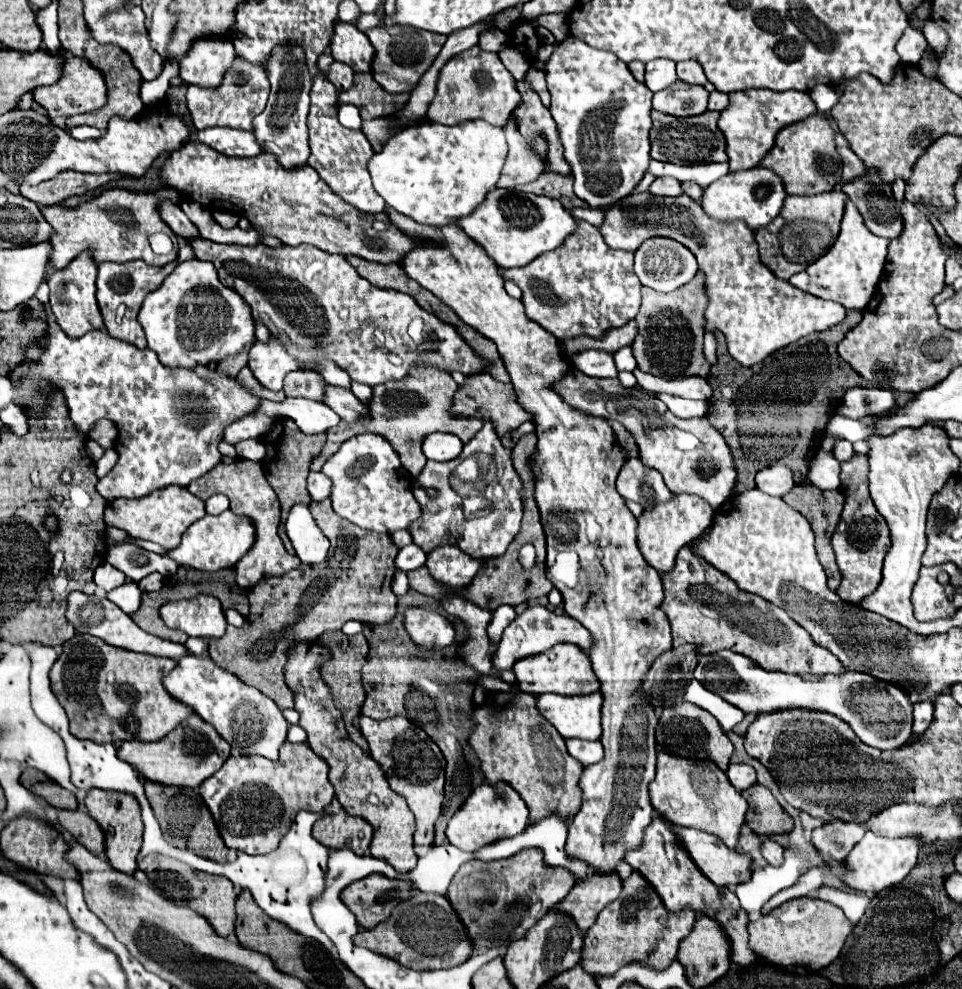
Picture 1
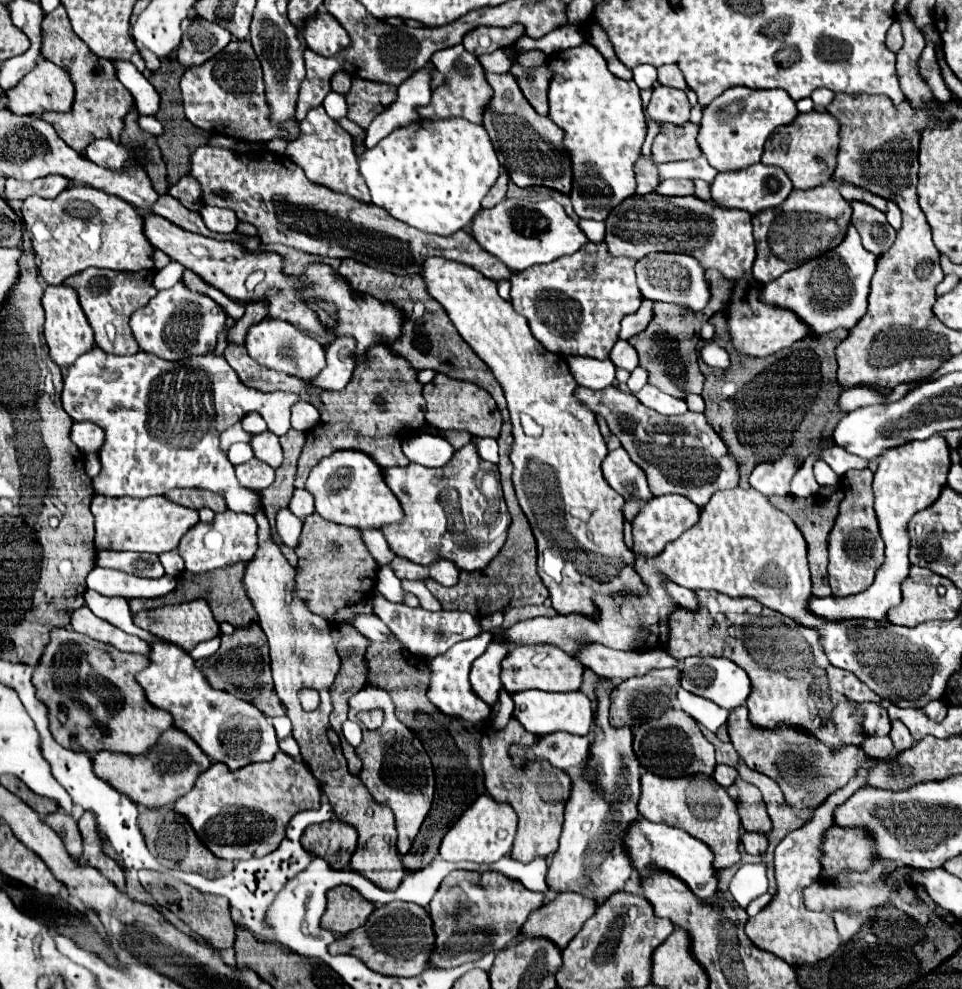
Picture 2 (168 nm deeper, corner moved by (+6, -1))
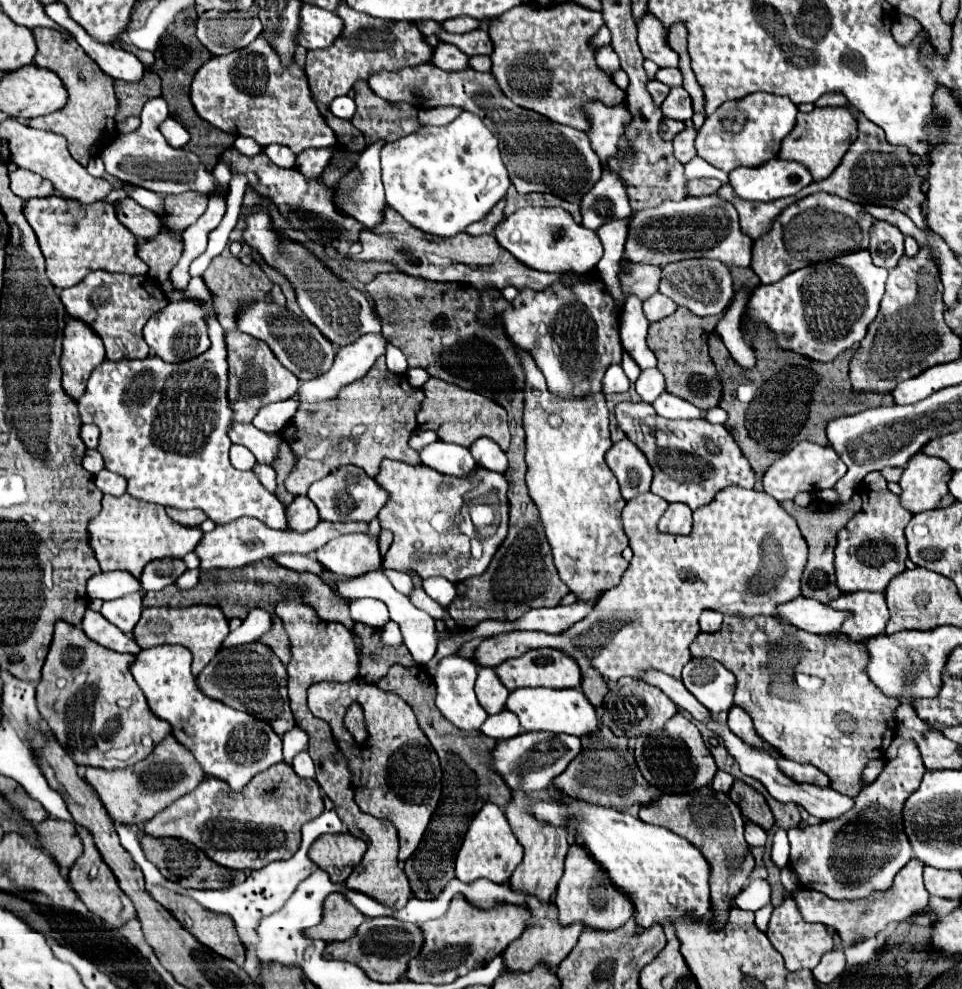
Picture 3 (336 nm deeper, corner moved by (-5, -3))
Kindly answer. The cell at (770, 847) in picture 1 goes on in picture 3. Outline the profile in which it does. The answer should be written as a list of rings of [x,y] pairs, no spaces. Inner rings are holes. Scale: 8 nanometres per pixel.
[[[748,822],[744,836],[746,836],[748,846],[764,846],[766,844],[766,832],[760,826],[752,824],[752,822]]]

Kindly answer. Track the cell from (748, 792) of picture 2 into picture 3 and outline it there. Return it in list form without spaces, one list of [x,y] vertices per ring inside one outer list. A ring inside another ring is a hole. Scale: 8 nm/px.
[[[736,780],[730,794],[728,794],[742,810],[742,816],[750,822],[758,824],[764,830],[770,830],[774,826],[774,816],[760,792],[756,792],[752,786]]]

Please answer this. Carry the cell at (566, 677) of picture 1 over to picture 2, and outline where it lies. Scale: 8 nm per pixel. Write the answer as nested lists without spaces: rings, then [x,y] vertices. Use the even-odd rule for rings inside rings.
[[[513,646],[501,662],[501,682],[509,694],[539,688],[549,692],[571,692],[579,690],[583,682],[583,666],[577,658],[565,654],[557,646]]]

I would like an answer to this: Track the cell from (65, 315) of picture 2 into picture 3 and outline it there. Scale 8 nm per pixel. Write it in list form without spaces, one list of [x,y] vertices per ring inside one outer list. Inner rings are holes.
[[[70,316],[66,320],[62,346],[62,384],[68,396],[78,400],[86,388],[90,372],[104,362],[104,344],[86,322]]]

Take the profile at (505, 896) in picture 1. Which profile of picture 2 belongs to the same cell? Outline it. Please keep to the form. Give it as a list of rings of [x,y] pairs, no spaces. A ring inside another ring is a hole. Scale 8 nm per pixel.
[[[451,872],[439,886],[429,904],[433,918],[435,948],[429,956],[431,968],[455,968],[465,962],[479,960],[487,952],[499,952],[511,944],[521,932],[527,916],[543,904],[541,892],[531,892],[495,872]]]

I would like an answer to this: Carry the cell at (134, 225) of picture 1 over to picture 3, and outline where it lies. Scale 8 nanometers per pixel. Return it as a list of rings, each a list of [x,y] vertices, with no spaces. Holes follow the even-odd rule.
[[[58,194],[48,198],[28,200],[24,214],[34,228],[42,254],[46,258],[46,274],[56,288],[70,288],[78,284],[88,270],[120,272],[130,276],[146,276],[148,264],[138,258],[138,238],[118,220],[112,202],[98,200],[94,204],[80,204]]]

